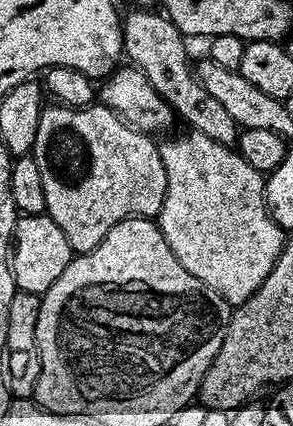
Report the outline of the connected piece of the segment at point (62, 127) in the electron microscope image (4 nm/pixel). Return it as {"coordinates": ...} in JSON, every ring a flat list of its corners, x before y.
{"coordinates":[[92,103,84,109,70,109,68,105,48,104,41,111,37,123,37,139,30,156,41,171,41,184,45,190,46,216,52,217,65,231,76,254,96,249,109,230,130,217,158,218,167,194,165,163,159,154,159,145,148,134,129,127,111,109]]}

